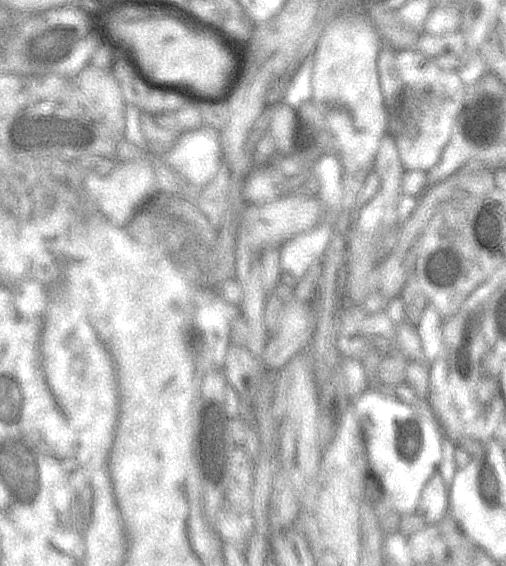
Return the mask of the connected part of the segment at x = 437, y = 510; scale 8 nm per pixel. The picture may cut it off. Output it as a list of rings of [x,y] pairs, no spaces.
[[[438,471],[423,487],[416,513],[423,517],[427,525],[438,525],[449,515],[449,489]]]

